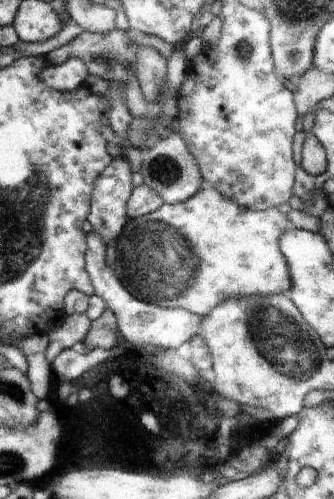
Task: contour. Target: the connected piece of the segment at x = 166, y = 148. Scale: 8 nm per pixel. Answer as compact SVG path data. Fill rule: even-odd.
M173 132L170 137L157 141L149 150L143 152L140 173L143 175L144 184L149 189L157 191L159 197L169 205L187 201L191 195L199 191L203 181L195 157L187 147L185 137L176 132Z

